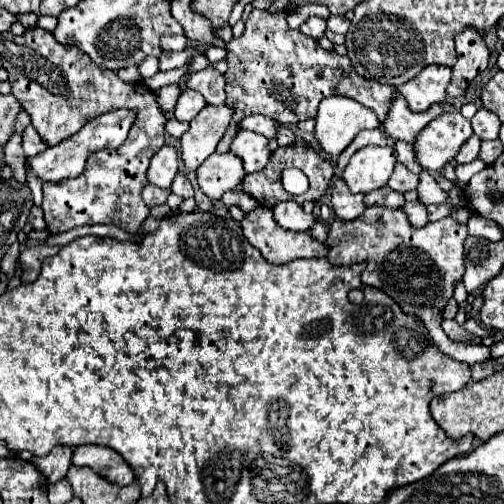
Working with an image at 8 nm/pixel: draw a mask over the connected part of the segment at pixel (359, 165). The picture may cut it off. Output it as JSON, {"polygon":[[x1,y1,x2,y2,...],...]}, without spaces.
{"polygon":[[367,145,359,149,343,171,343,179,353,193,369,193,387,185,395,171,397,153,393,147]]}

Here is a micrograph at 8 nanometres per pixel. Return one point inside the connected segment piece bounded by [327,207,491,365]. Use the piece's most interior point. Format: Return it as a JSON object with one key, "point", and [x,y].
{"point":[419,268]}

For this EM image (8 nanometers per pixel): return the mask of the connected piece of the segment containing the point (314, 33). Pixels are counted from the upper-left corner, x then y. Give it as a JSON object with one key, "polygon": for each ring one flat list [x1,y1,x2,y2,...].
{"polygon":[[309,17,303,25,301,25,301,31,313,39,319,39,327,29,327,23,323,17]]}

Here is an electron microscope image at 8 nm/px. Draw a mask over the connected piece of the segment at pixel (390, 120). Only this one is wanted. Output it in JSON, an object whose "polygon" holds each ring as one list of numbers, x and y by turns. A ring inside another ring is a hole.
{"polygon":[[397,93,391,103,391,109,387,113,387,119,383,123,383,129,393,139,415,143,419,131,423,131,443,111,445,109,441,105,431,105,431,109,415,115,415,113,411,113,411,109,407,109,407,101]]}

